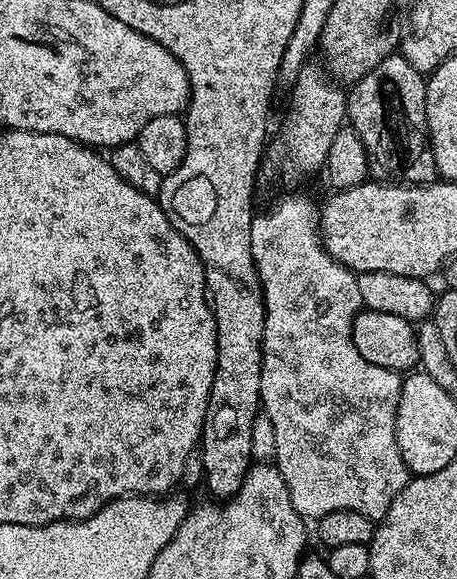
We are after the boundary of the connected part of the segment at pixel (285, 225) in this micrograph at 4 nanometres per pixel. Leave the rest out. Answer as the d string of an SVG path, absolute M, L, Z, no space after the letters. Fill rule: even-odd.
M288 195L280 199L269 211L253 214L250 229L250 253L254 257L256 272L260 278L260 287L264 291L264 356L262 357L262 389L260 390L260 406L262 413L270 417L270 425L274 425L274 445L276 458L274 465L282 473L286 481L286 489L290 489L290 501L299 515L305 520L321 519L326 513L334 513L338 509L354 509L354 513L362 513L362 517L370 517L374 521L384 518L390 509L394 497L402 493L408 484L410 472L402 461L402 453L398 453L398 437L396 436L396 414L398 413L398 397L404 384L401 372L382 369L378 365L370 365L358 349L354 349L352 340L352 322L362 309L362 293L358 293L357 272L339 263L324 247L320 237L320 216L318 203L307 199L304 195Z

